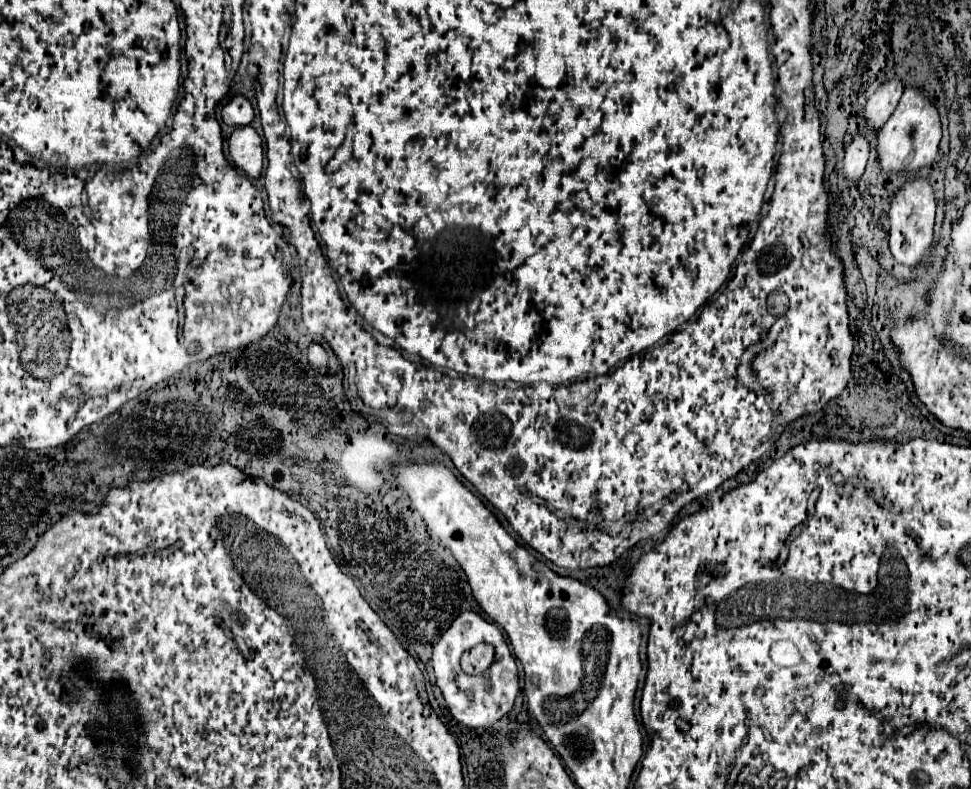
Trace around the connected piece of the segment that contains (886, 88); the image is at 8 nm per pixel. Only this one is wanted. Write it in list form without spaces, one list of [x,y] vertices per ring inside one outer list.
[[[886,81],[866,103],[864,107],[864,131],[878,131],[884,127],[888,117],[894,113],[900,97],[902,97],[902,83],[900,81]]]

